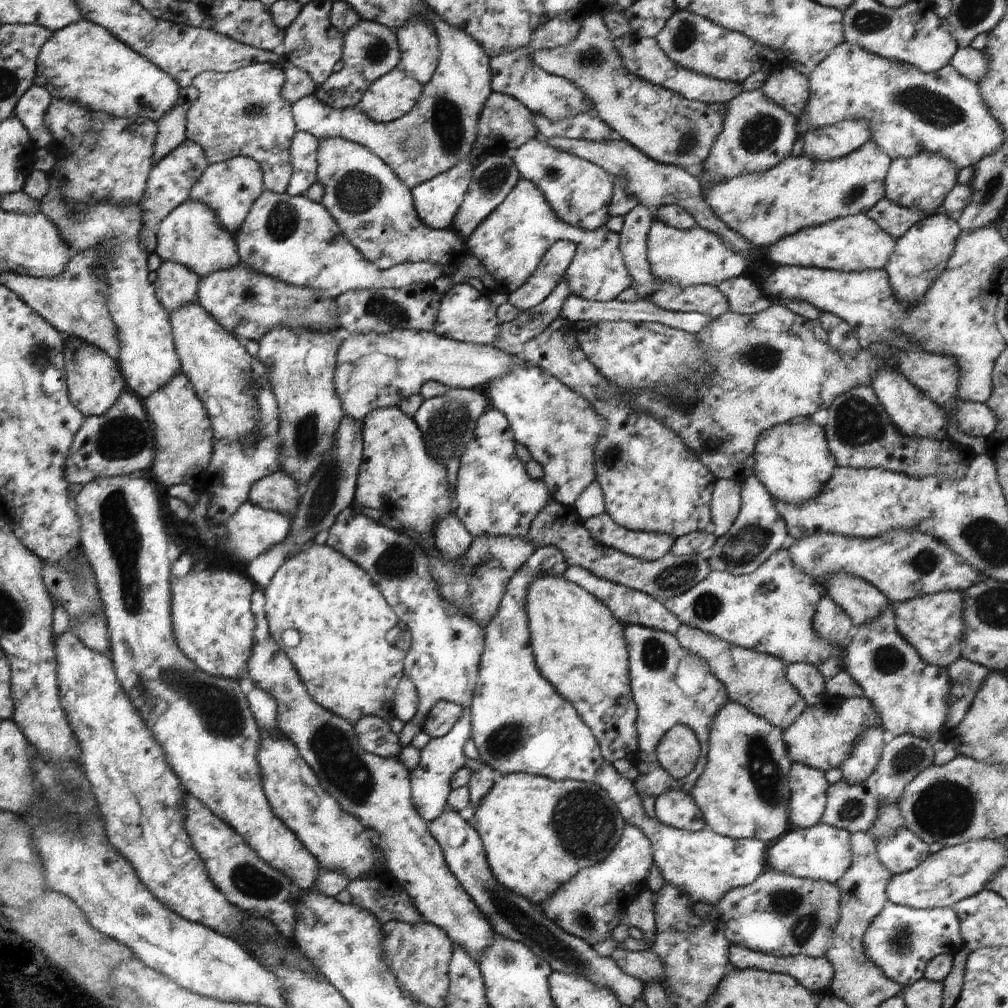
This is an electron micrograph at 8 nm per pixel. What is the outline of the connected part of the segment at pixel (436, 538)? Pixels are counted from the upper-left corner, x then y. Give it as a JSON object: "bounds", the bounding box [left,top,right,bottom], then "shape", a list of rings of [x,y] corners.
{"bounds":[433,514,471,560],"shape":[[[453,514],[439,516],[439,520],[433,524],[433,545],[443,560],[461,560],[471,540],[471,534]]]}

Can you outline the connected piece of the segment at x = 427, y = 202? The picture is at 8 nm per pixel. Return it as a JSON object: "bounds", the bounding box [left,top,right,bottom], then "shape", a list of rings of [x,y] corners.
{"bounds":[411,159,474,229],"shape":[[[464,159],[445,173],[424,181],[411,189],[413,209],[418,220],[421,220],[422,224],[431,229],[450,229],[453,224],[453,216],[459,210],[459,204],[463,202],[463,196],[467,192],[473,170],[474,167],[469,164],[467,159]]]}

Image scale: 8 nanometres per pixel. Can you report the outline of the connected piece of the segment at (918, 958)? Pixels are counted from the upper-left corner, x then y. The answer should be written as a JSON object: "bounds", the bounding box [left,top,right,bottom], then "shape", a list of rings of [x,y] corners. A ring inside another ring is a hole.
{"bounds":[863,903,962,986],"shape":[[[888,903],[863,934],[865,956],[889,980],[910,986],[923,977],[925,966],[938,955],[953,955],[962,944],[959,922],[950,907],[915,909]]]}

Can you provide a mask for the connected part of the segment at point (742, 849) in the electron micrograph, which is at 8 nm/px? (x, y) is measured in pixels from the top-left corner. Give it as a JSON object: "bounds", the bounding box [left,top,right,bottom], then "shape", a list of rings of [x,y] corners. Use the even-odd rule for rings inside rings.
{"bounds":[594,763,768,905],"shape":[[[601,763],[594,782],[609,795],[625,824],[638,828],[647,837],[652,852],[652,864],[656,866],[664,884],[677,887],[693,904],[703,902],[714,905],[728,890],[751,884],[766,868],[768,846],[765,842],[724,837],[707,826],[695,832],[684,831],[646,815],[641,805],[641,797],[632,781],[619,776],[611,763]]]}

